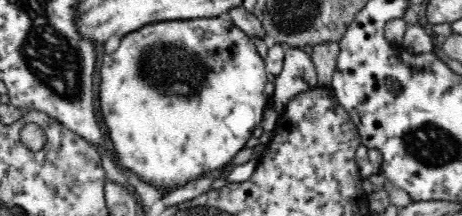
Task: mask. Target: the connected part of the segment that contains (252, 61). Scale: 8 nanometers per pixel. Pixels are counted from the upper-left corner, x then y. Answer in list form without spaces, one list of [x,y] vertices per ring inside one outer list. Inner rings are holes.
[[[220,17],[195,18],[195,20],[189,20],[189,22],[187,20],[173,20],[173,22],[149,24],[149,26],[143,26],[141,30],[135,30],[135,32],[127,34],[121,40],[121,44],[119,44],[119,48],[115,52],[105,54],[102,58],[99,102],[103,120],[105,120],[107,125],[109,138],[113,142],[114,152],[118,157],[119,164],[124,169],[129,169],[131,173],[139,175],[147,184],[163,189],[164,196],[167,196],[167,194],[178,187],[184,186],[187,182],[191,182],[191,180],[203,177],[208,172],[217,171],[231,163],[231,160],[235,158],[236,154],[245,146],[249,137],[252,136],[253,129],[259,125],[263,114],[265,114],[267,99],[265,84],[268,73],[266,64],[261,59],[254,41],[241,28],[235,26],[231,19],[223,20]],[[163,50],[183,50],[191,58],[191,62],[187,62],[187,58],[183,58],[183,60],[179,60],[179,58],[165,58]]]

